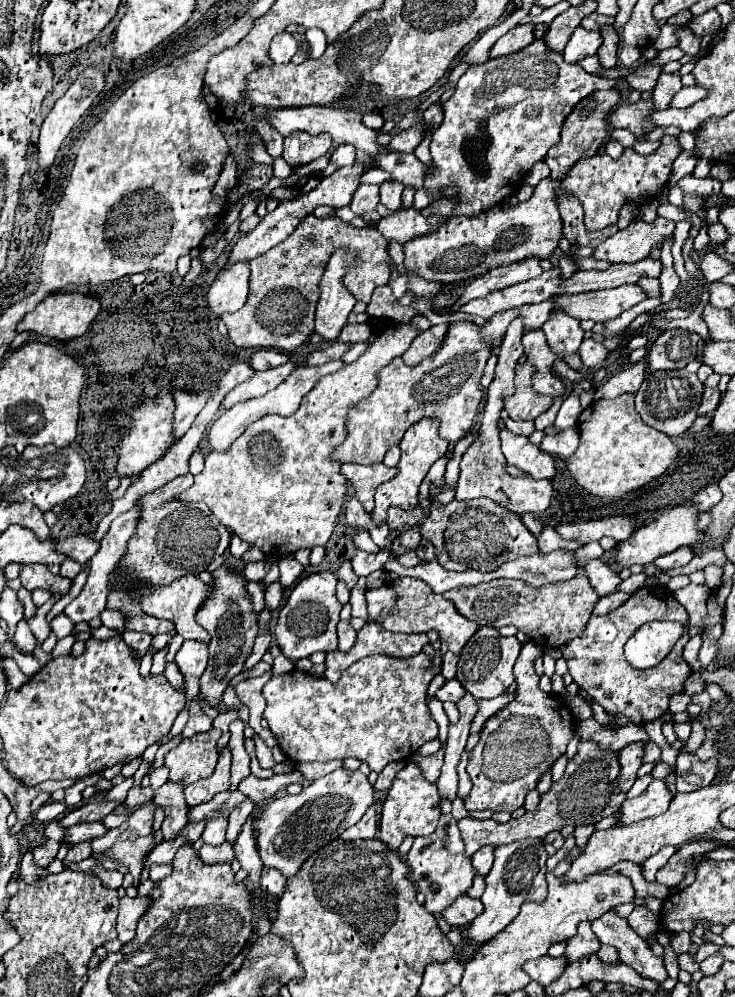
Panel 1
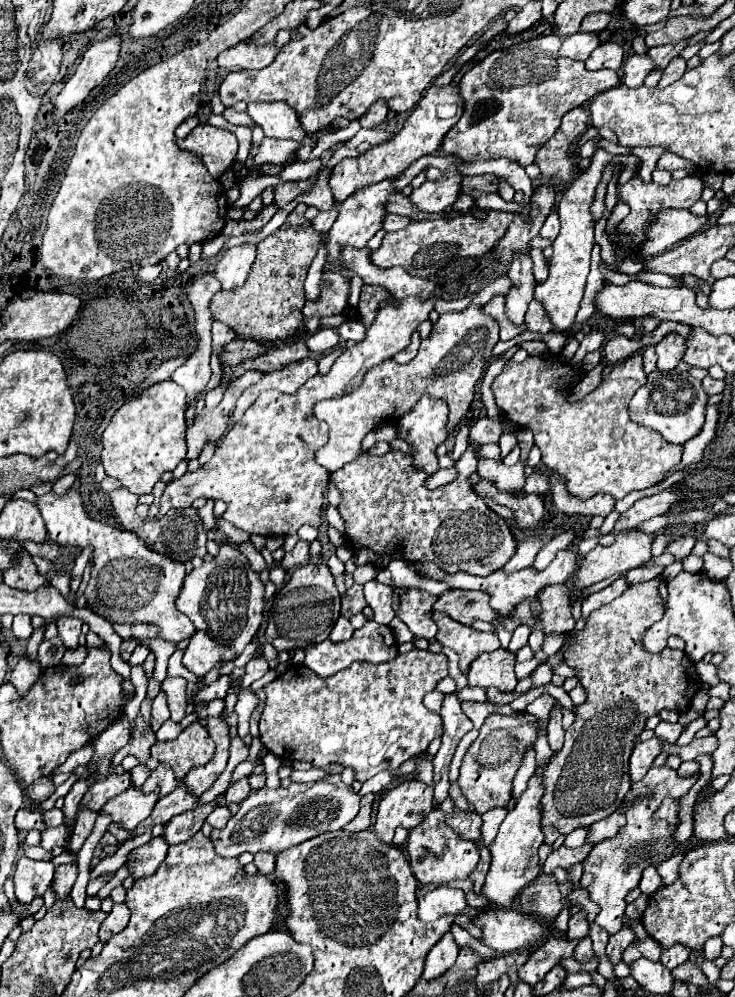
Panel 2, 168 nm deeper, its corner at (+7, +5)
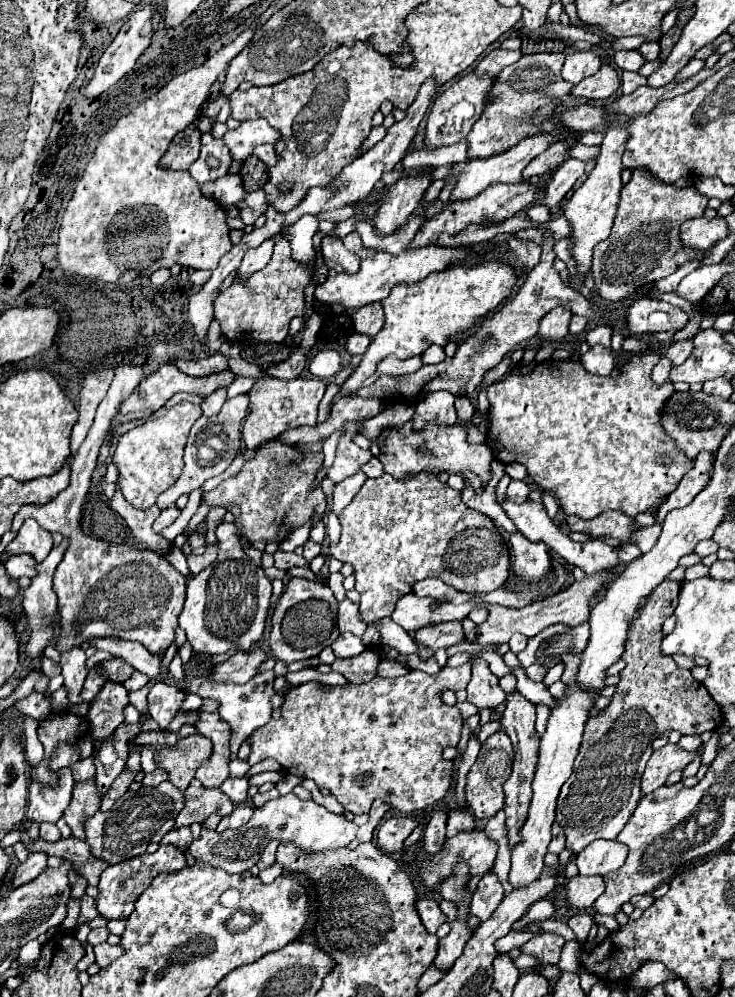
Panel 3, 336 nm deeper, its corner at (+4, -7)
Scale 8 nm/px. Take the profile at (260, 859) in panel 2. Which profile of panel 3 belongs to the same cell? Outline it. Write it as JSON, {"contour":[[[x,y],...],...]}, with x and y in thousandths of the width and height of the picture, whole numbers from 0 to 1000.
{"contour":[[[370,843],[370,847],[365,847],[365,851],[362,851],[362,855],[356,856],[356,863],[351,864],[351,871],[354,873],[370,869],[373,867],[373,855],[376,855],[376,843]]]}

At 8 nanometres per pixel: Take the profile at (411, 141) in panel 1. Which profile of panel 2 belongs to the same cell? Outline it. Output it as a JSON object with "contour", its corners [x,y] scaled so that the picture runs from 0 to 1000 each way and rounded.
{"contour":[[[608,84],[608,86],[584,86],[578,96],[570,100],[570,104],[562,108],[559,116],[554,118],[551,126],[546,132],[540,132],[529,142],[507,146],[499,150],[491,158],[472,158],[467,160],[456,171],[453,177],[448,179],[448,187],[453,191],[453,197],[459,203],[467,203],[475,199],[480,193],[488,189],[497,189],[502,185],[513,185],[518,181],[532,181],[546,177],[559,162],[578,154],[589,154],[597,150],[600,140],[622,124],[624,114],[630,112],[630,98],[624,96],[624,84]]]}

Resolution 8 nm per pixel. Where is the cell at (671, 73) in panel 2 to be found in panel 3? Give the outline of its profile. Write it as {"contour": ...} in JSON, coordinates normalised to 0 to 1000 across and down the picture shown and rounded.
{"contour":[[[939,60],[933,66],[931,66],[931,70],[928,72],[922,72],[922,76],[920,76],[920,80],[925,80],[925,82],[931,82],[933,78],[941,78],[944,74],[950,74],[952,70],[958,68],[958,60]]]}

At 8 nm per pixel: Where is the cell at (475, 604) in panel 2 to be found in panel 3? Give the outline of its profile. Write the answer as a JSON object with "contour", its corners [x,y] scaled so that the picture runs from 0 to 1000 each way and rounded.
{"contour":[[[618,622],[618,624],[599,624],[599,626],[588,626],[580,630],[571,630],[571,634],[566,634],[566,642],[577,648],[582,648],[585,652],[596,652],[596,650],[607,650],[615,646],[623,646],[631,642],[631,632],[629,632],[629,624]]]}

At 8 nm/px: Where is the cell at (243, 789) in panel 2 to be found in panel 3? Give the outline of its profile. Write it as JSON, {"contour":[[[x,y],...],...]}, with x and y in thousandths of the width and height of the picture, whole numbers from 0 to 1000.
{"contour":[[[310,780],[299,792],[324,808],[337,802],[337,782],[335,780]]]}

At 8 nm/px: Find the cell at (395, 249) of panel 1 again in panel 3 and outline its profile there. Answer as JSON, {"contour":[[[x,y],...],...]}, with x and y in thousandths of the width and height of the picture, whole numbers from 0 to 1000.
{"contour":[[[480,232],[473,235],[473,237],[468,237],[465,239],[465,243],[468,243],[468,247],[487,259],[503,259],[503,257],[509,257],[512,255],[512,251],[506,251],[506,249],[498,249],[494,247],[491,238],[486,232]]]}

